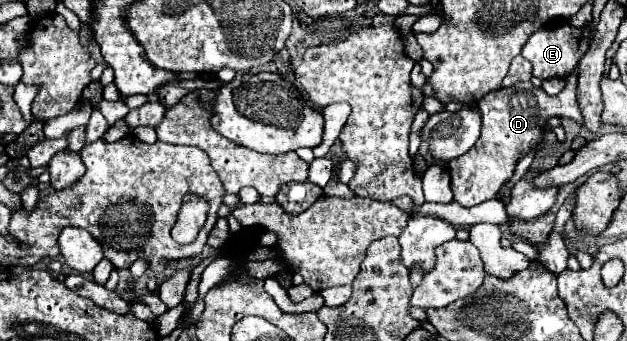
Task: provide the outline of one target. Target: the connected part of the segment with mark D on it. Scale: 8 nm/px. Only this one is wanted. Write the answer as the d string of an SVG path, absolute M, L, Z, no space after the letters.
M576 66L574 72L566 78L566 86L558 96L546 96L546 92L542 88L534 88L530 82L518 82L512 88L502 88L502 90L494 90L494 92L486 94L478 102L478 110L482 114L482 134L480 134L478 142L466 154L454 158L448 164L448 172L450 172L450 178L452 178L452 194L454 194L454 200L460 206L470 208L470 206L482 204L486 200L492 200L498 194L498 190L502 188L502 184L514 174L516 164L526 154L536 152L544 144L544 126L546 126L550 116L570 118L580 122L580 108L576 104L576 78L578 78L578 72L579 69Z

